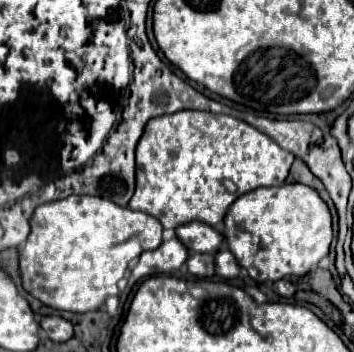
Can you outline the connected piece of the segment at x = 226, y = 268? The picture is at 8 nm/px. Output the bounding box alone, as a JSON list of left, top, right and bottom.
[215,247,239,279]

